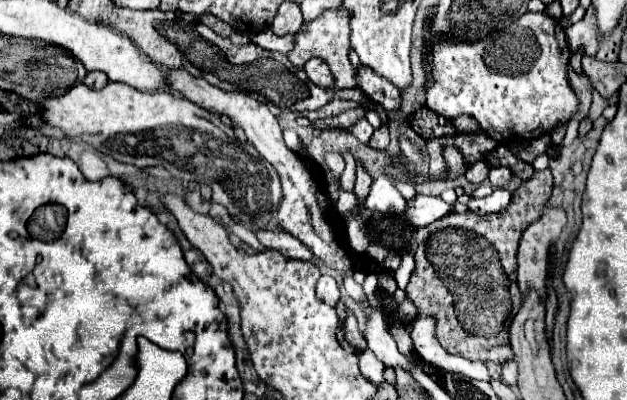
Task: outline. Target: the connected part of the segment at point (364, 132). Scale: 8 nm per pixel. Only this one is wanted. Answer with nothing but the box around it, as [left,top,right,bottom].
[352,120,372,144]

